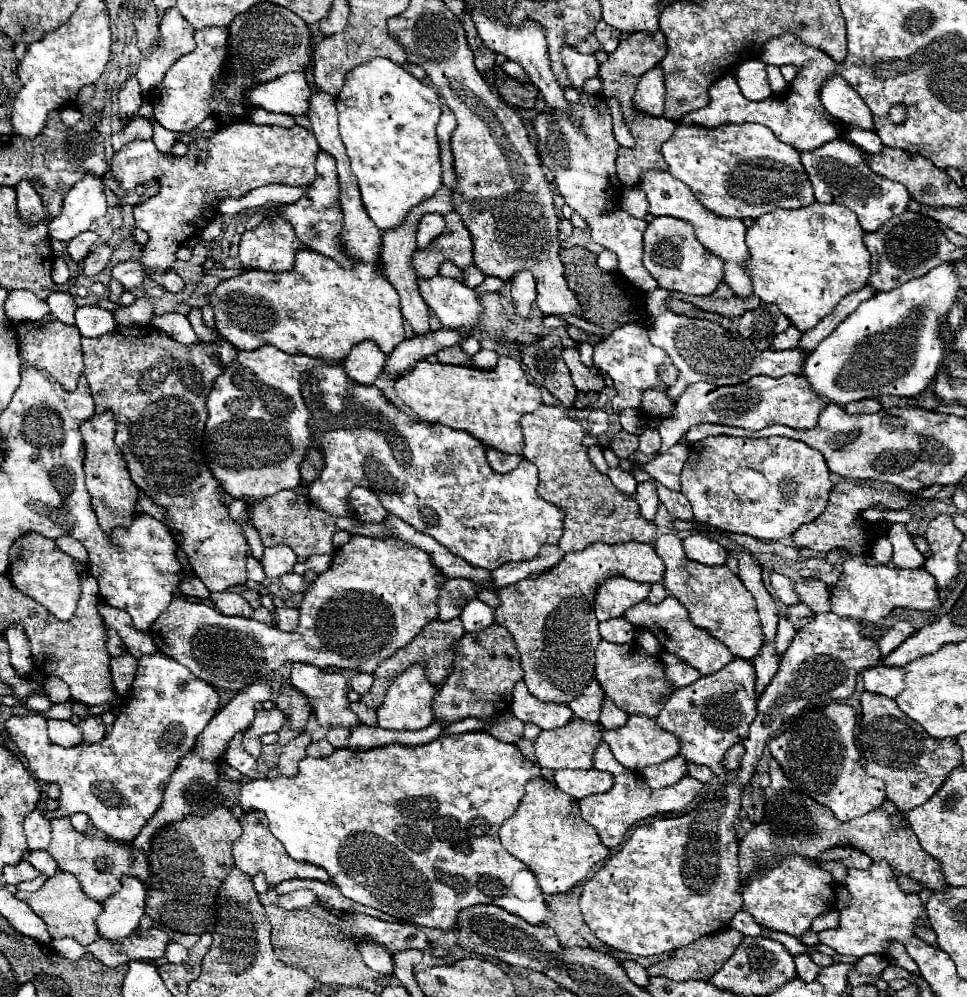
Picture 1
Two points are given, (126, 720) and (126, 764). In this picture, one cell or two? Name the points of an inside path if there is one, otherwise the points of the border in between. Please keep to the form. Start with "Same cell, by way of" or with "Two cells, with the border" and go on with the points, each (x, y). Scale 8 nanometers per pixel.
Same cell, by way of (127, 743)

